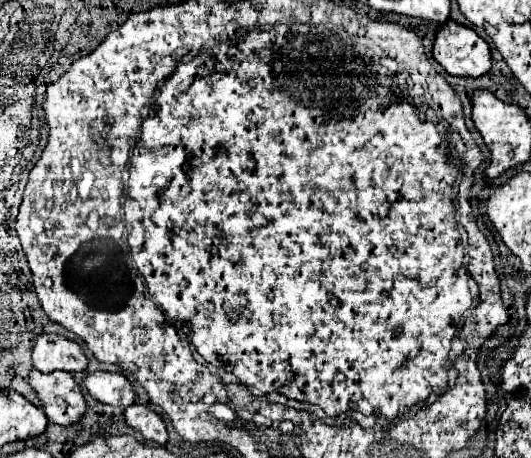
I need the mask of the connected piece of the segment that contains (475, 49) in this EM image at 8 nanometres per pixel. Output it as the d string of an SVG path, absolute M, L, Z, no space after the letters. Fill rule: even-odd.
M448 20L434 42L434 60L452 76L478 78L490 72L490 46L472 30Z

